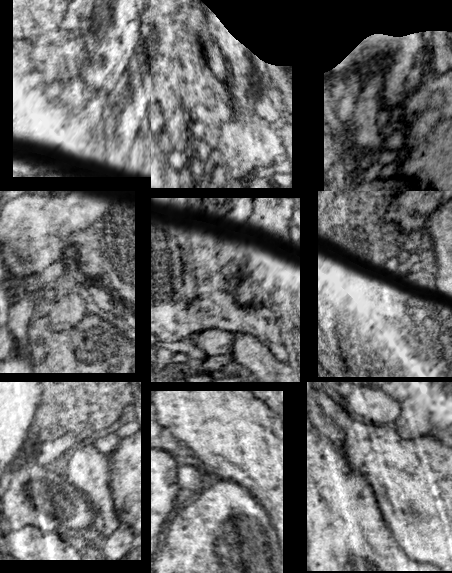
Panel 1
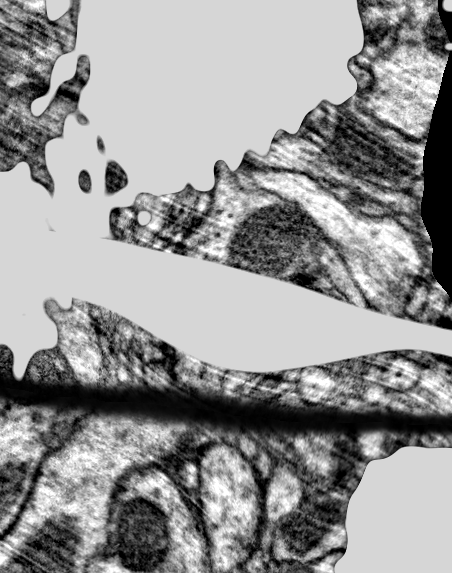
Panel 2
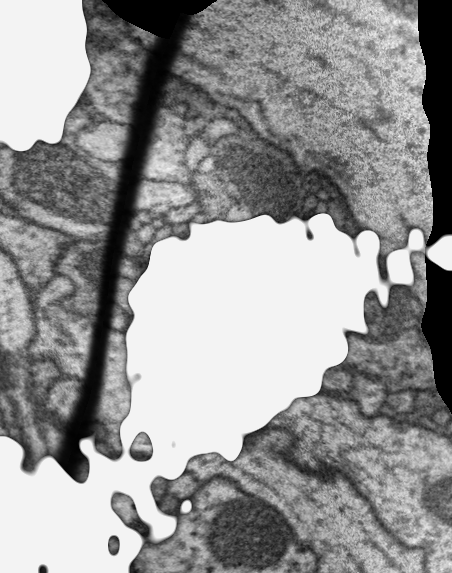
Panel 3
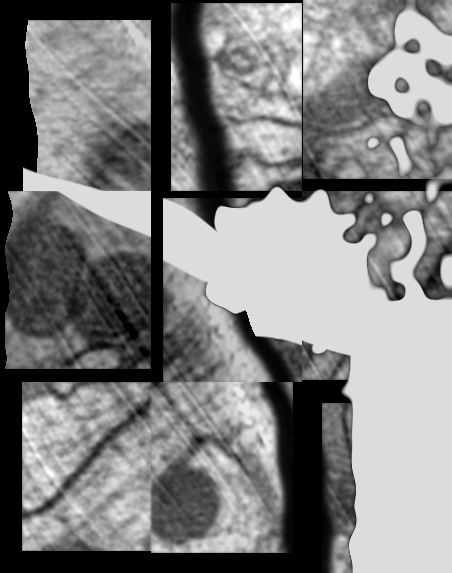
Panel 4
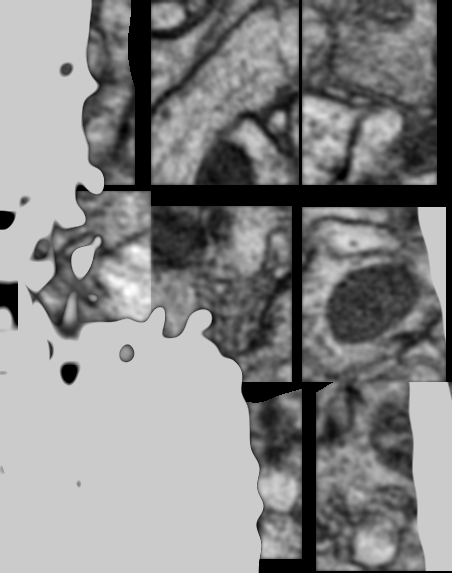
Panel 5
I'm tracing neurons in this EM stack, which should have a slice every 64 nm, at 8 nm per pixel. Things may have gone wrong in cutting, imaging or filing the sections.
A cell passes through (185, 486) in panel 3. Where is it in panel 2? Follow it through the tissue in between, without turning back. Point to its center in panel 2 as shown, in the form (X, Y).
(188, 476)

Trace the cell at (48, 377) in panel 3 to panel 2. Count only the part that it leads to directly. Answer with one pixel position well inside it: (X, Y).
(313, 382)

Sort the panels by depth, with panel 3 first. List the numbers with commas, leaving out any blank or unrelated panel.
3, 4, 5, 1, 2

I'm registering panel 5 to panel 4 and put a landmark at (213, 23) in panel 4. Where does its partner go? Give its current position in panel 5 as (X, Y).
(286, 478)

